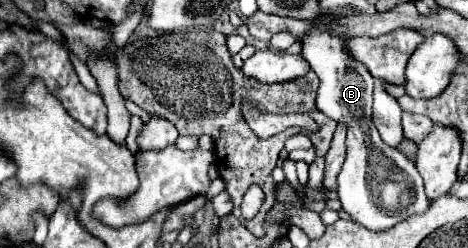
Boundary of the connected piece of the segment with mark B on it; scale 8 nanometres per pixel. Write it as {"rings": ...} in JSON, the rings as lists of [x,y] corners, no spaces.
{"rings":[[[328,16],[316,20],[318,28],[314,28],[302,40],[302,56],[310,62],[310,68],[320,78],[316,106],[332,120],[348,126],[348,158],[342,166],[342,172],[338,174],[338,194],[342,210],[346,210],[352,220],[370,230],[390,228],[406,220],[408,216],[424,214],[432,202],[424,192],[424,182],[418,168],[410,164],[410,160],[400,150],[390,148],[382,142],[378,130],[374,128],[374,122],[370,120],[374,78],[364,68],[364,64],[352,60],[346,50],[346,38],[324,30],[324,24],[328,20]]]}

